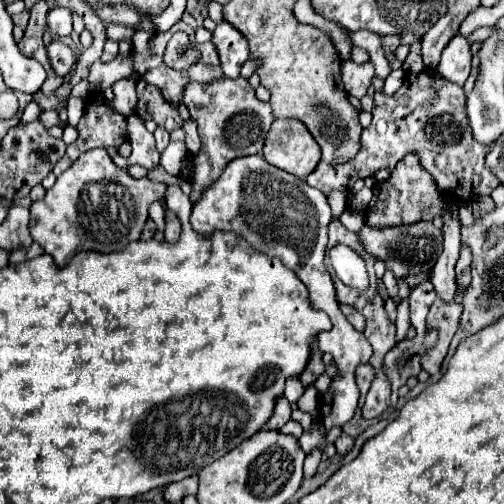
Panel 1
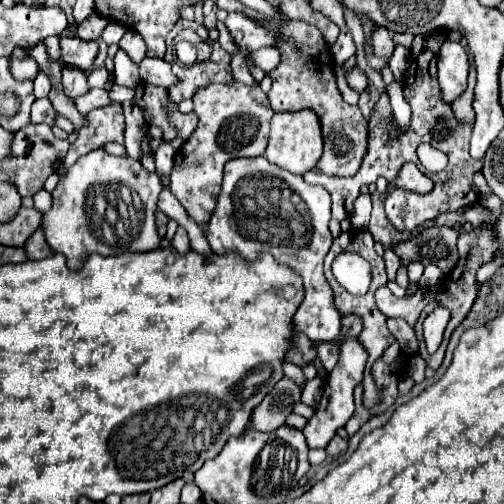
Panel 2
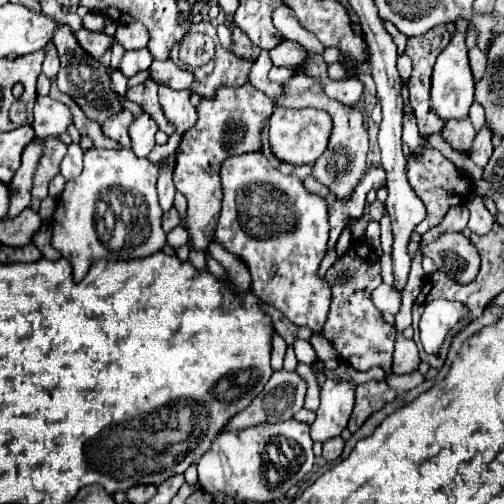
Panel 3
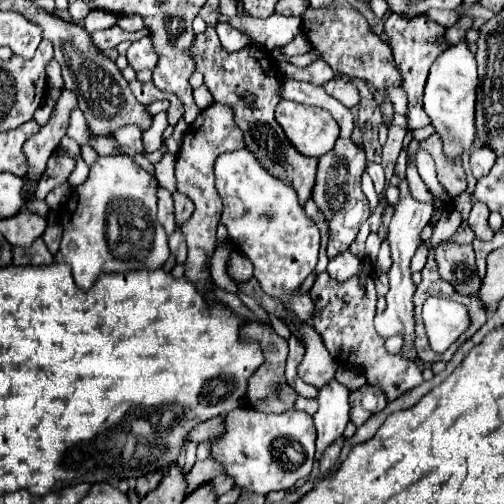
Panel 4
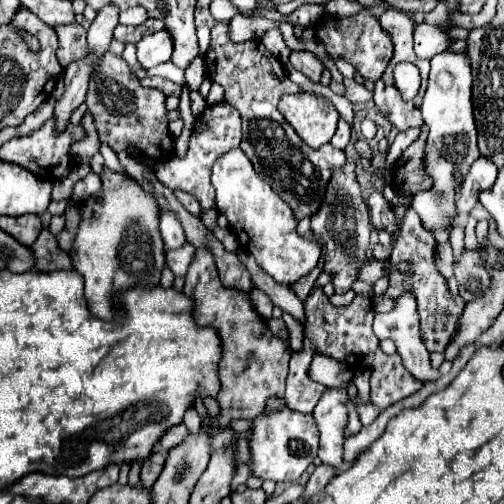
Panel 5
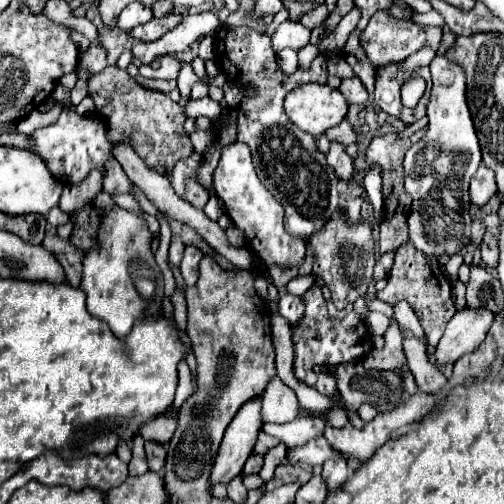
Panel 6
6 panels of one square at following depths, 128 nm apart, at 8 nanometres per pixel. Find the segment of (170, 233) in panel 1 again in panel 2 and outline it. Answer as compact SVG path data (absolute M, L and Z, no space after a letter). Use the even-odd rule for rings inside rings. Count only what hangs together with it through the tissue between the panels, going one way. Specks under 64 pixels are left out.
M178 228L176 236L174 236L174 240L172 240L172 246L174 246L174 250L176 250L178 254L186 254L186 252L190 252L190 250L192 250L192 248L190 248L188 232L186 232L184 228Z

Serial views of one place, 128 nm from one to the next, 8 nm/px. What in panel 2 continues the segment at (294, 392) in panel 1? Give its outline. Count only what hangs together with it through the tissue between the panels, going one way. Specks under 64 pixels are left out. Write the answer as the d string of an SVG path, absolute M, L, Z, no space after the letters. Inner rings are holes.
M284 360L283 372L284 375L292 378L292 380L294 380L294 382L296 382L296 384L298 384L302 389L304 388L307 380L298 366Z

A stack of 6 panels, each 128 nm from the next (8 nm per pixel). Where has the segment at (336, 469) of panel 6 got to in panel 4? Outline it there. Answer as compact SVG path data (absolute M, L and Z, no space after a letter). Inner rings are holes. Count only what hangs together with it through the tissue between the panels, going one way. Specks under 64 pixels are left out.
M332 380L318 392L318 412L314 414L314 426L318 430L316 448L324 452L330 444L342 438L346 424L350 422L350 406L348 406L348 388L340 382Z

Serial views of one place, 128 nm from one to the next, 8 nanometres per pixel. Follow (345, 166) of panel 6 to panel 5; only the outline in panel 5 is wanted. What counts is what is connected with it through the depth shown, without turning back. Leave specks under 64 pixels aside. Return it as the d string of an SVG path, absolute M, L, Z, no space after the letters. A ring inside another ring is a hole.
M340 120L340 122L338 122L338 130L336 130L336 134L332 136L330 144L332 144L334 148L338 148L338 150L346 150L348 142L350 142L350 126L348 126L344 120Z

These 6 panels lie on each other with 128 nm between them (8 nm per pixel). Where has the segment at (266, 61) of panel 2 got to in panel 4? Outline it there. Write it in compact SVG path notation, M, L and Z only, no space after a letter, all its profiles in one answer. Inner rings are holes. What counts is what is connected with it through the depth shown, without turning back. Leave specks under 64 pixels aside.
M300 34L298 38L294 38L286 46L282 46L282 52L286 56L294 56L294 54L306 54L306 52L310 52L310 48L312 48L312 44L308 44L308 38L304 34Z

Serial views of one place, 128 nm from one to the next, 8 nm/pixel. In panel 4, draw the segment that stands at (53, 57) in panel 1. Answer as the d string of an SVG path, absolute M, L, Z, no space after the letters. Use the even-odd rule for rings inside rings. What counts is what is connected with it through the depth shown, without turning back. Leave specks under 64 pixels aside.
M114 24L112 28L94 32L94 34L92 34L92 40L96 40L96 46L98 46L100 50L106 50L106 48L116 48L116 46L118 46L120 42L124 42L124 40L134 42L134 40L140 40L140 38L144 38L144 36L150 36L148 32L150 32L148 28L142 28L142 30L138 30L138 32L126 32L126 30L122 30L118 24Z

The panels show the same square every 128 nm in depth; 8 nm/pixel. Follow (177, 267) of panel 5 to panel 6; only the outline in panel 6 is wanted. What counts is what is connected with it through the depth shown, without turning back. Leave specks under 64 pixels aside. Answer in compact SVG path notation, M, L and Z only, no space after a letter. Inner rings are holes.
M186 246L186 252L184 252L184 258L182 258L182 264L180 264L180 272L184 276L184 282L186 286L194 286L196 280L198 280L198 266L200 266L200 260L204 258L202 250L196 248L196 246Z

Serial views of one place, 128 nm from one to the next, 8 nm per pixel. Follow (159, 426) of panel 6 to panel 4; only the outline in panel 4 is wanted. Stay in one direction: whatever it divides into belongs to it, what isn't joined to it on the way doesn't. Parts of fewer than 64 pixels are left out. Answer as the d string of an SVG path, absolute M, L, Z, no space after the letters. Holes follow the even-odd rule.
M216 416L212 420L206 420L206 422L198 424L188 434L188 440L206 440L206 438L212 438L212 436L222 434L222 432L224 432L224 416Z

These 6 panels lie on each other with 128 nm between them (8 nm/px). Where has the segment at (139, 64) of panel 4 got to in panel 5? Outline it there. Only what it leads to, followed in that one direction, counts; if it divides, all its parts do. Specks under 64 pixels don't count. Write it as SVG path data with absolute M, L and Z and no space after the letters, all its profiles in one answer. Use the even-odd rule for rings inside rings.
M160 30L150 36L144 36L144 40L136 44L136 48L138 62L142 64L143 69L148 70L156 64L170 60L174 52L174 38L170 36L170 32Z

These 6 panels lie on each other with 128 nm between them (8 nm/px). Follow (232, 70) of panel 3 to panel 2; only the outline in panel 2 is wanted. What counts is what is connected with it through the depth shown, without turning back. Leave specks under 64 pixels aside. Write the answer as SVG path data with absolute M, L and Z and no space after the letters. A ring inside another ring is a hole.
M180 19L177 22L176 26L168 34L166 38L166 43L167 43L166 58L164 58L164 60L172 64L172 70L174 74L176 74L176 76L178 76L178 78L182 80L180 84L176 84L176 86L172 86L172 88L168 90L168 92L170 92L170 98L172 98L174 102L182 102L182 100L186 100L186 98L192 98L192 96L194 96L194 92L198 92L200 88L204 88L204 86L208 86L208 84L212 84L212 82L222 82L222 84L232 84L232 82L234 82L234 78L232 78L232 68L230 68L230 56L228 56L228 54L226 54L226 50L224 50L222 46L220 46L218 40L210 40L208 34L209 34L209 30L203 25L199 25L195 21L187 21L184 19ZM182 23L184 23L187 26L191 26L191 29L193 29L200 37L202 37L202 39L207 39L207 41L209 41L209 43L212 44L212 48L214 48L214 52L212 52L212 56L210 56L210 60L206 60L206 62L202 62L202 64L194 64L194 66L186 66L186 68L180 68L180 66L176 64L174 60L174 54L173 54L174 37L177 35L177 29L179 25L181 25L181 29L182 29L182 25L183 25Z

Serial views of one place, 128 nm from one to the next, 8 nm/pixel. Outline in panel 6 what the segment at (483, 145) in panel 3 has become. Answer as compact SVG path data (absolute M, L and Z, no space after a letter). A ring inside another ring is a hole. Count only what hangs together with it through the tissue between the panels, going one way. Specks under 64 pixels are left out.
M480 166L478 172L474 174L470 182L470 200L472 204L486 204L492 196L496 194L496 182L494 182L494 172L486 166Z

